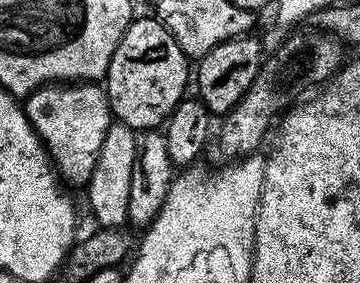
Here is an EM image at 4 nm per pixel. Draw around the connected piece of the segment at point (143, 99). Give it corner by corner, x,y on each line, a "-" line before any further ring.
156,17
140,18
130,22
125,29
121,42
115,48
115,56
111,56
107,75
112,117
127,124
134,132
160,127
186,97
185,85
191,82
190,63
179,44
175,44
171,32
167,32

